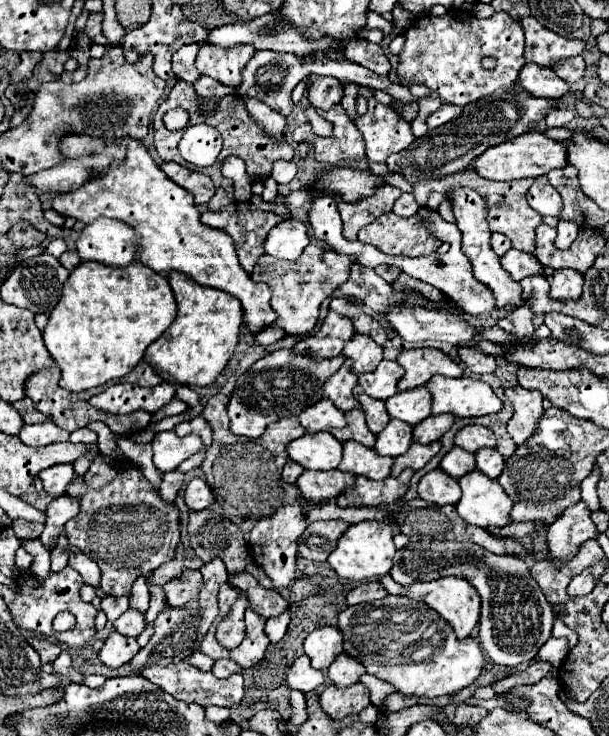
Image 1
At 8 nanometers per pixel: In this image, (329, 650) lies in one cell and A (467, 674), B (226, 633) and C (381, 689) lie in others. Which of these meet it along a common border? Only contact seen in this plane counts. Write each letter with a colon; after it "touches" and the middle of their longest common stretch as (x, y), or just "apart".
A: touches (342, 637)
B: apart
C: apart

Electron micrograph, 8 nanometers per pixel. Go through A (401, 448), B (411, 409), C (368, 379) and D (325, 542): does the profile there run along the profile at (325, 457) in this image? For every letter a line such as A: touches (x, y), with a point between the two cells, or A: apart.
A: apart
B: apart
C: apart
D: apart

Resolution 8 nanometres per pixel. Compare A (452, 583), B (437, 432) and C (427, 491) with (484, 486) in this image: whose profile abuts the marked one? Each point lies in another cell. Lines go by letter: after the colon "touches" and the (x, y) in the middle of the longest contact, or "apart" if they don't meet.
A: apart
B: apart
C: touches (461, 492)

